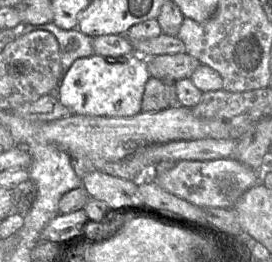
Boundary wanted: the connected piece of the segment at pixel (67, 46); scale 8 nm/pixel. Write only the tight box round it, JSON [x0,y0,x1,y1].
[16,22,94,77]

